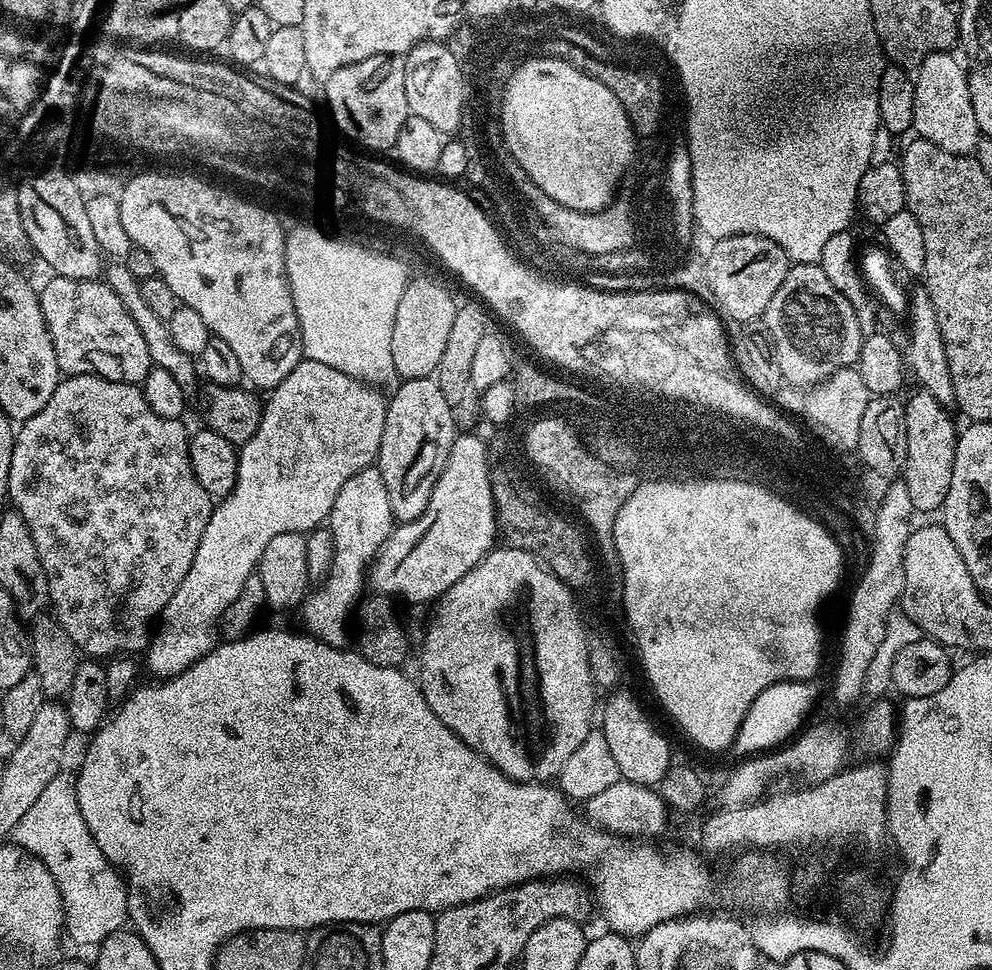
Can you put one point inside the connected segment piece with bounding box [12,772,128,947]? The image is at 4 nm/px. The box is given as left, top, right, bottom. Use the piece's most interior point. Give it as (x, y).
(95, 898)

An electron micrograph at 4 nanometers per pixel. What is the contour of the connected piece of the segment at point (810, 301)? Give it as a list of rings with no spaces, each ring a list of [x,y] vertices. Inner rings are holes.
[[[793,263],[786,274],[786,282],[778,286],[770,306],[766,306],[762,317],[763,327],[768,329],[778,354],[778,366],[782,366],[785,385],[793,384],[796,388],[811,389],[813,386],[828,380],[838,370],[853,367],[860,358],[860,343],[864,337],[858,326],[858,318],[854,314],[854,306],[846,302],[834,286],[830,286],[830,278],[821,270],[819,264]]]

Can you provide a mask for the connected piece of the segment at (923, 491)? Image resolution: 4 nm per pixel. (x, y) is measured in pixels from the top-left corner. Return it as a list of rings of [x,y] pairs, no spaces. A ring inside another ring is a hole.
[[[916,390],[912,397],[907,397],[906,410],[906,462],[902,479],[906,490],[910,490],[910,502],[917,513],[932,512],[943,509],[944,499],[950,490],[950,478],[954,470],[954,454],[956,453],[956,438],[958,428],[952,425],[949,409],[944,408],[936,398],[926,391]]]

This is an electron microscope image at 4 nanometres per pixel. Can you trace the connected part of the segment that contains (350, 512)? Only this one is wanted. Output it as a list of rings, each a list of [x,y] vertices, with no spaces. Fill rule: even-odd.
[[[379,467],[364,468],[338,490],[338,498],[334,498],[326,524],[333,536],[333,564],[328,576],[319,581],[303,601],[304,624],[308,627],[305,629],[323,644],[344,648],[348,640],[348,615],[352,607],[354,612],[361,603],[370,565],[379,556],[394,527],[390,497],[386,495],[386,482],[382,482]]]

